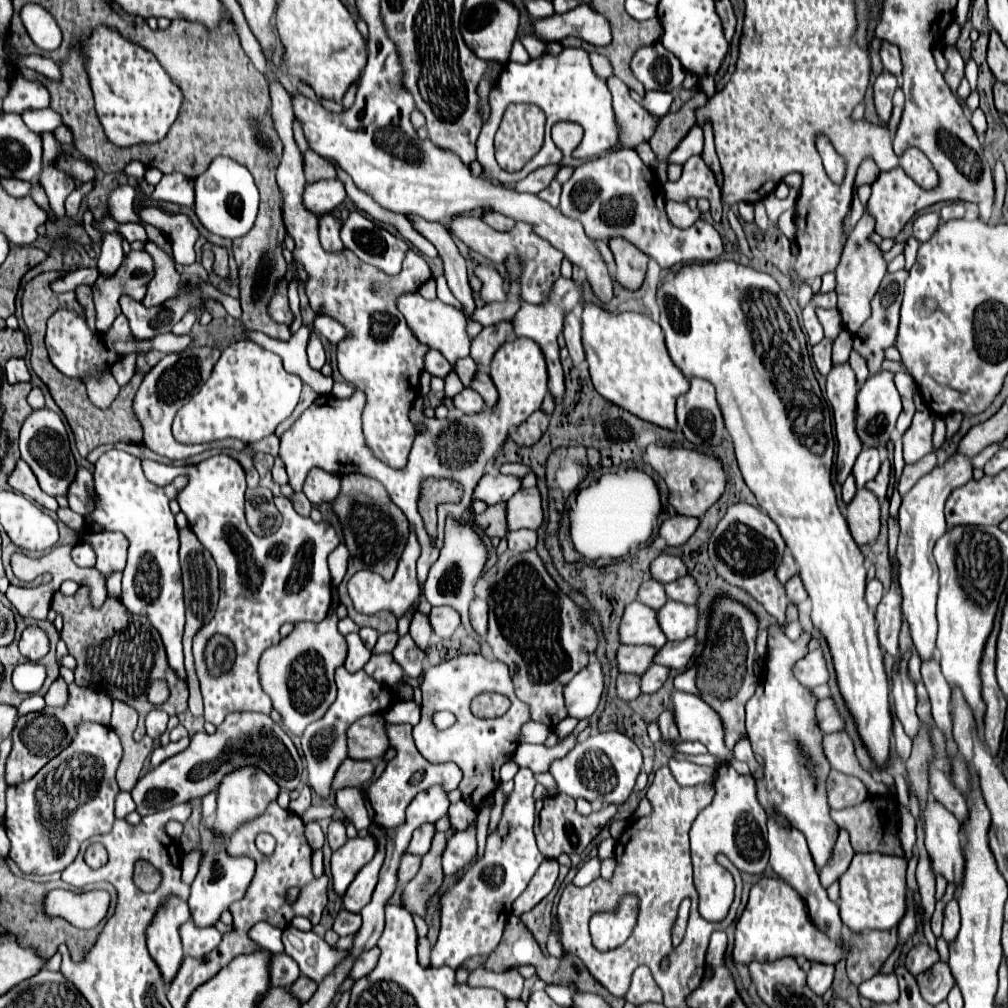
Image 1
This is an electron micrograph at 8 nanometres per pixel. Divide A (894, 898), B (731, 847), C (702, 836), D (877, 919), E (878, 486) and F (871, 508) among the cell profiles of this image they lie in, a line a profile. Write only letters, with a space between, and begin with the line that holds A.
A D
B C
E
F

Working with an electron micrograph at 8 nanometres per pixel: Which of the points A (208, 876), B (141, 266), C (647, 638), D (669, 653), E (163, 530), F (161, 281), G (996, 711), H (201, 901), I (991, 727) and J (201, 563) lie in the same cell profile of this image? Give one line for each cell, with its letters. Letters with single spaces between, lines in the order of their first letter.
A H
B
C
D
E
F
G I
J

